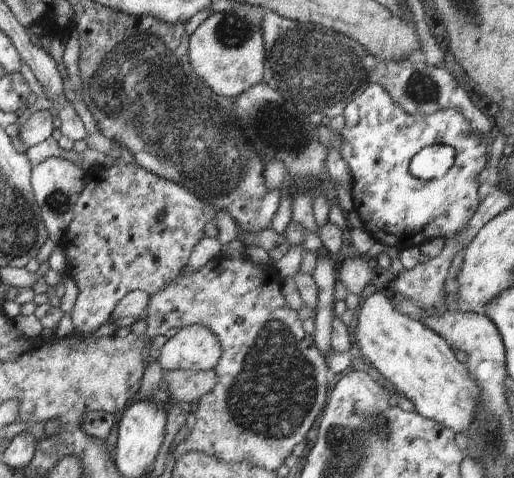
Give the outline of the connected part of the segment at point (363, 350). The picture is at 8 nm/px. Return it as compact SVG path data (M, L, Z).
M378 292L367 297L355 311L352 330L356 336L356 352L377 368L398 394L413 402L415 412L426 419L438 422L454 433L465 433L470 429L480 399L480 388L470 377L466 365L457 361L455 351L442 336L413 317L399 313L391 305L389 292Z

